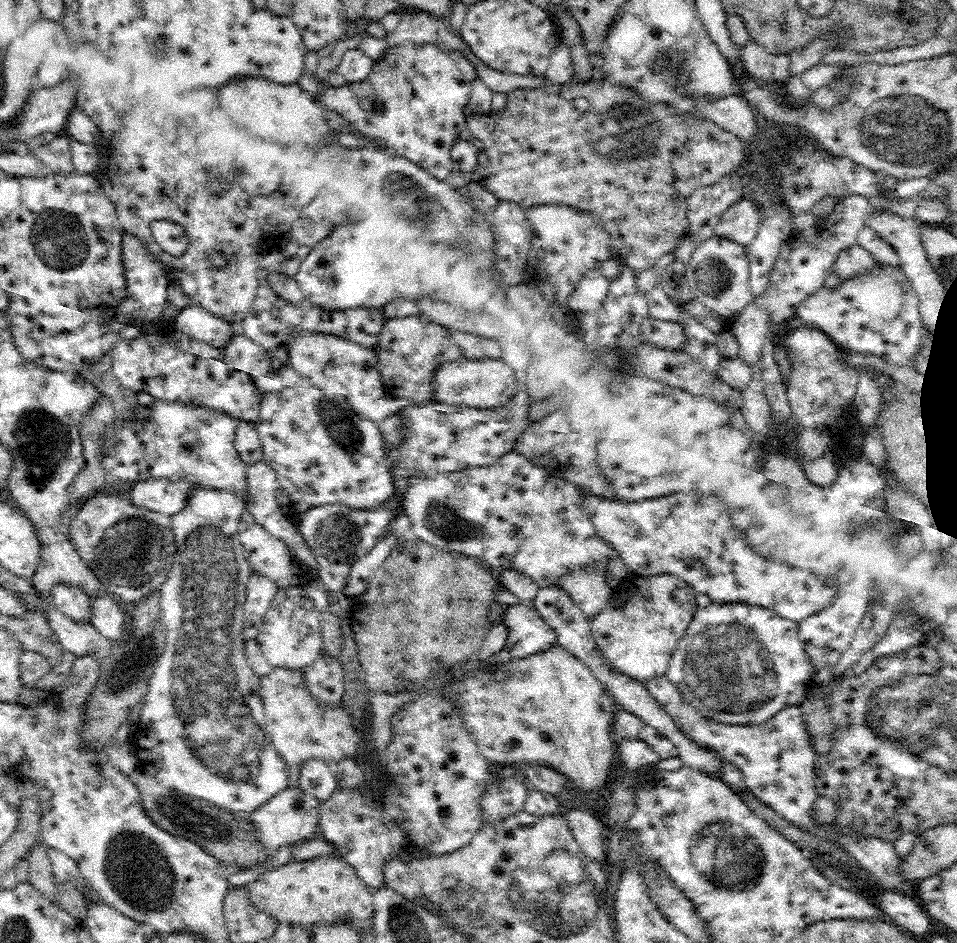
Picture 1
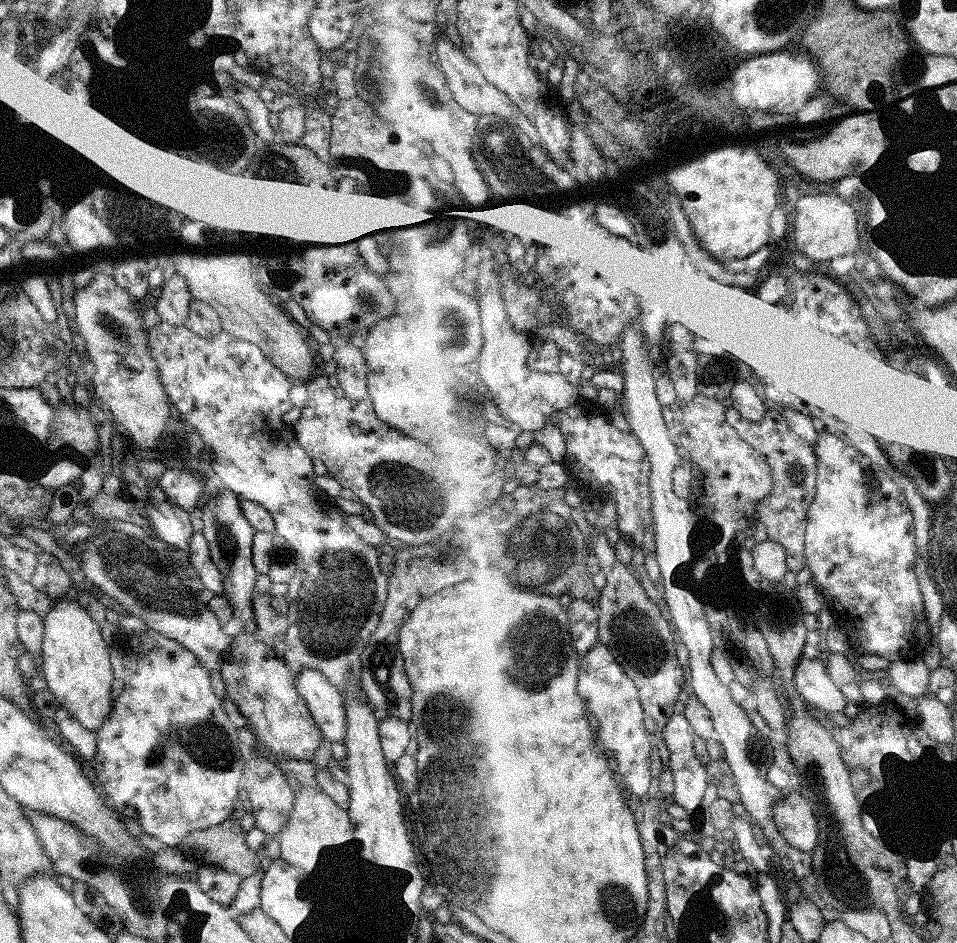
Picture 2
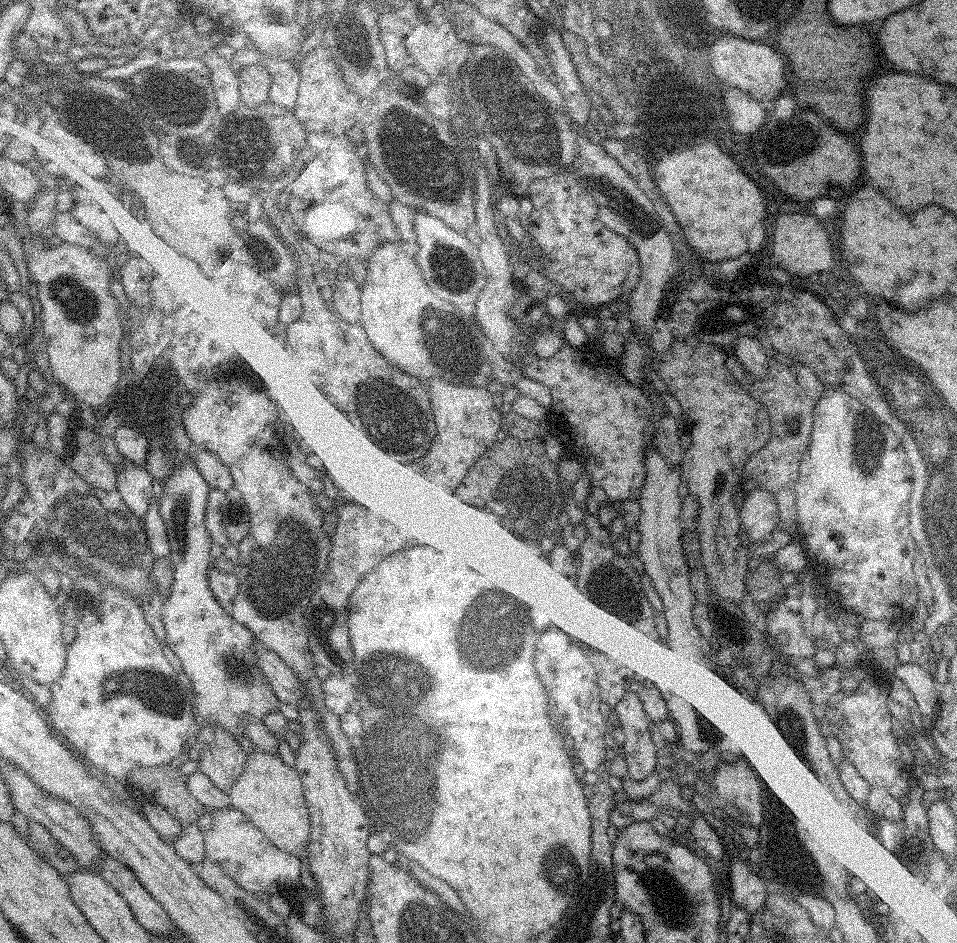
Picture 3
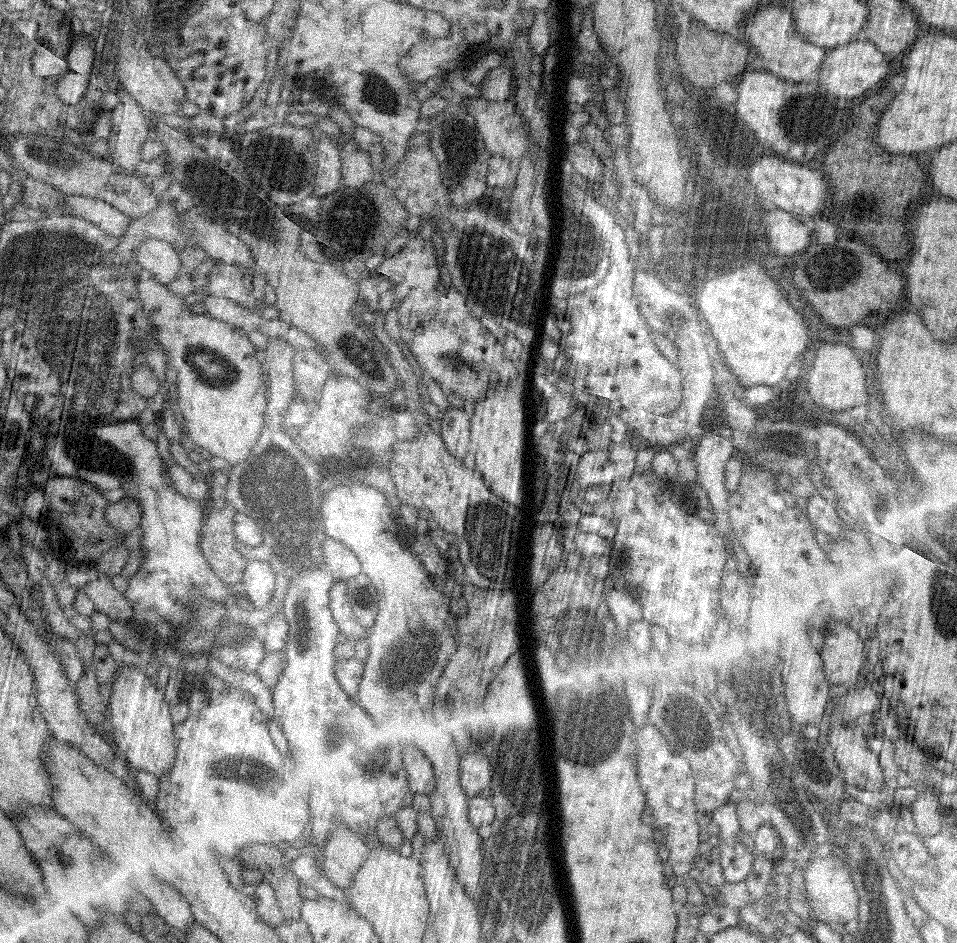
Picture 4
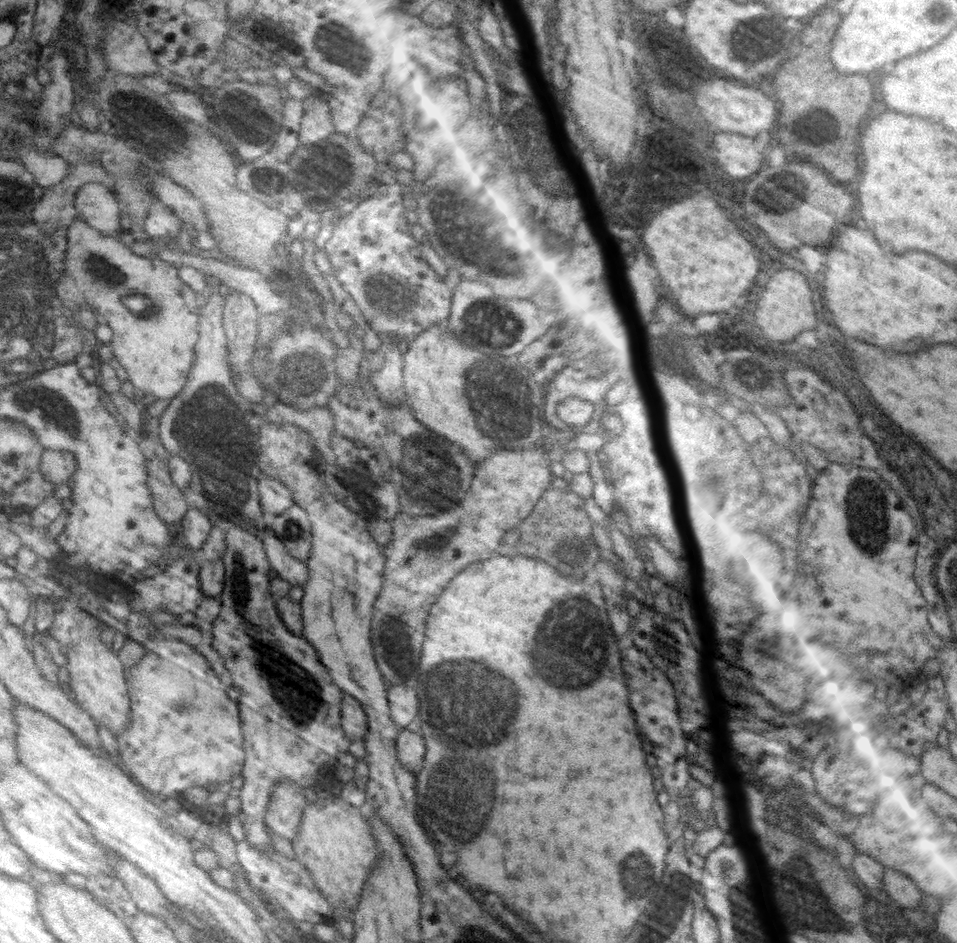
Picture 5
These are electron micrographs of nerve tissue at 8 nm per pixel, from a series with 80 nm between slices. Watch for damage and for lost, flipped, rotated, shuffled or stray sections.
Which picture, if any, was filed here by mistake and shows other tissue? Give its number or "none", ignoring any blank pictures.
1

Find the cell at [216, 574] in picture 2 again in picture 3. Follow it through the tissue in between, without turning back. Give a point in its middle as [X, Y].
[157, 538]

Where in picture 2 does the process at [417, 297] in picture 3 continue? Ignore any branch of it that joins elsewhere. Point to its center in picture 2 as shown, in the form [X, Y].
[414, 392]

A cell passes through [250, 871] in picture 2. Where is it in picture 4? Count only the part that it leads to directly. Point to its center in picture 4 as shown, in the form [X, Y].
[277, 871]

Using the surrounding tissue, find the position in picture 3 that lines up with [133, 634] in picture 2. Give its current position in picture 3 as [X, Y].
[82, 587]

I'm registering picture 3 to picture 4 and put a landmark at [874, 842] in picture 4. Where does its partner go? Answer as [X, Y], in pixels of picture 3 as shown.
[797, 704]

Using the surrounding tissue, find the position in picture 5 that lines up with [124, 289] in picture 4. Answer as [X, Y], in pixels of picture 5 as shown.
[57, 231]

